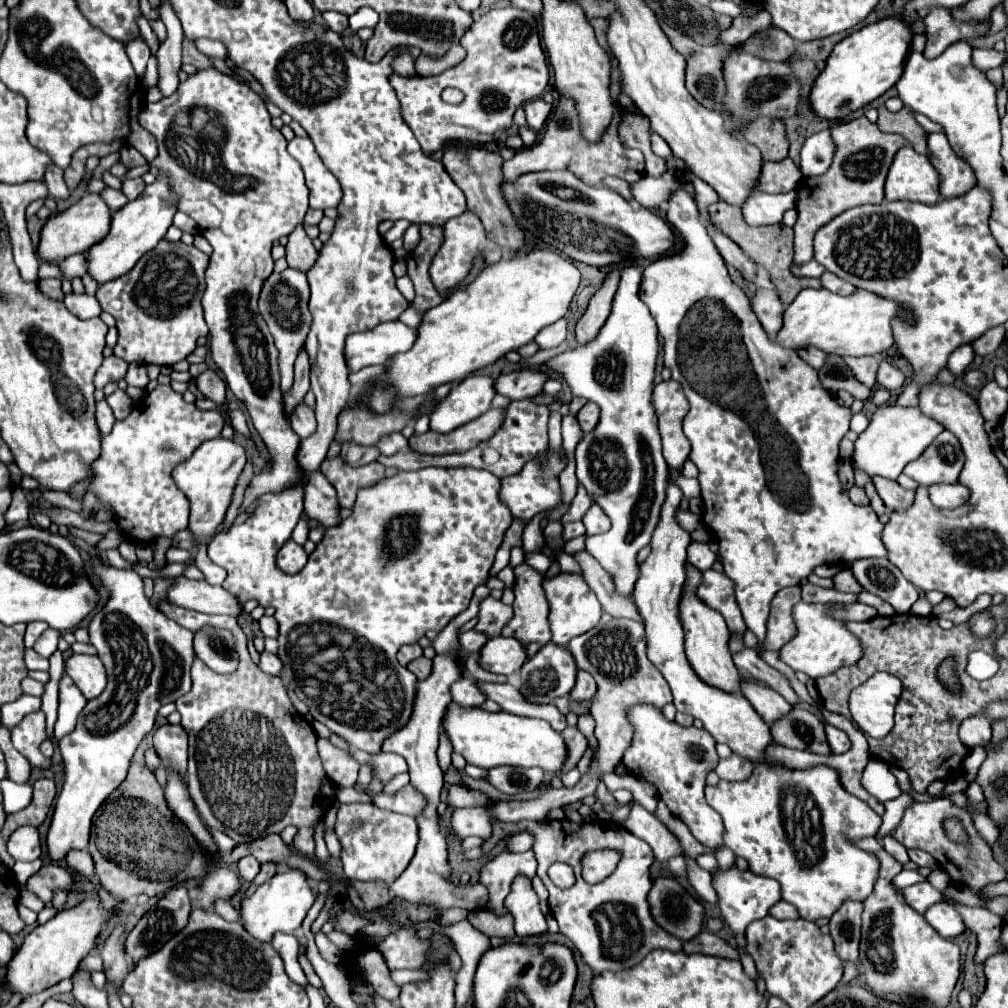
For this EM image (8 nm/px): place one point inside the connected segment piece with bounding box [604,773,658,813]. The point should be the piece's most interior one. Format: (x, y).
(644, 793)

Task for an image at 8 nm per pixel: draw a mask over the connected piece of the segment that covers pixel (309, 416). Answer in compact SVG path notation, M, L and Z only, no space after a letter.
M300 403L292 415L290 415L290 423L292 423L292 429L298 437L308 437L314 433L316 429L316 419L314 419L314 409L308 407L306 403Z

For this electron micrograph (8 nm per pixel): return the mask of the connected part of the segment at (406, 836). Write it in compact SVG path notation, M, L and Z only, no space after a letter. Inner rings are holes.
M370 803L340 805L336 819L336 835L342 843L342 865L350 881L392 883L408 867L418 843L418 829L412 817L382 811Z

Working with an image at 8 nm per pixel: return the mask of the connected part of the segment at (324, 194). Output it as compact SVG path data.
M294 137L288 143L288 153L302 165L306 175L306 187L310 189L310 207L326 209L336 207L342 199L342 189L338 179L330 169L320 161L320 155L314 151L312 141L306 137Z

